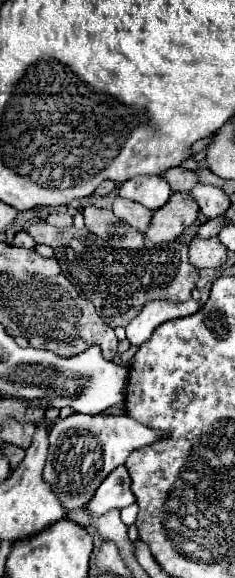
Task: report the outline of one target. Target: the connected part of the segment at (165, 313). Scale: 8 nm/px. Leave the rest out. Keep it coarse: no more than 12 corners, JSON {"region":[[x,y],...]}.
{"region":[[147,302],[127,326],[127,340],[141,346],[153,330],[201,308],[187,302]]}

